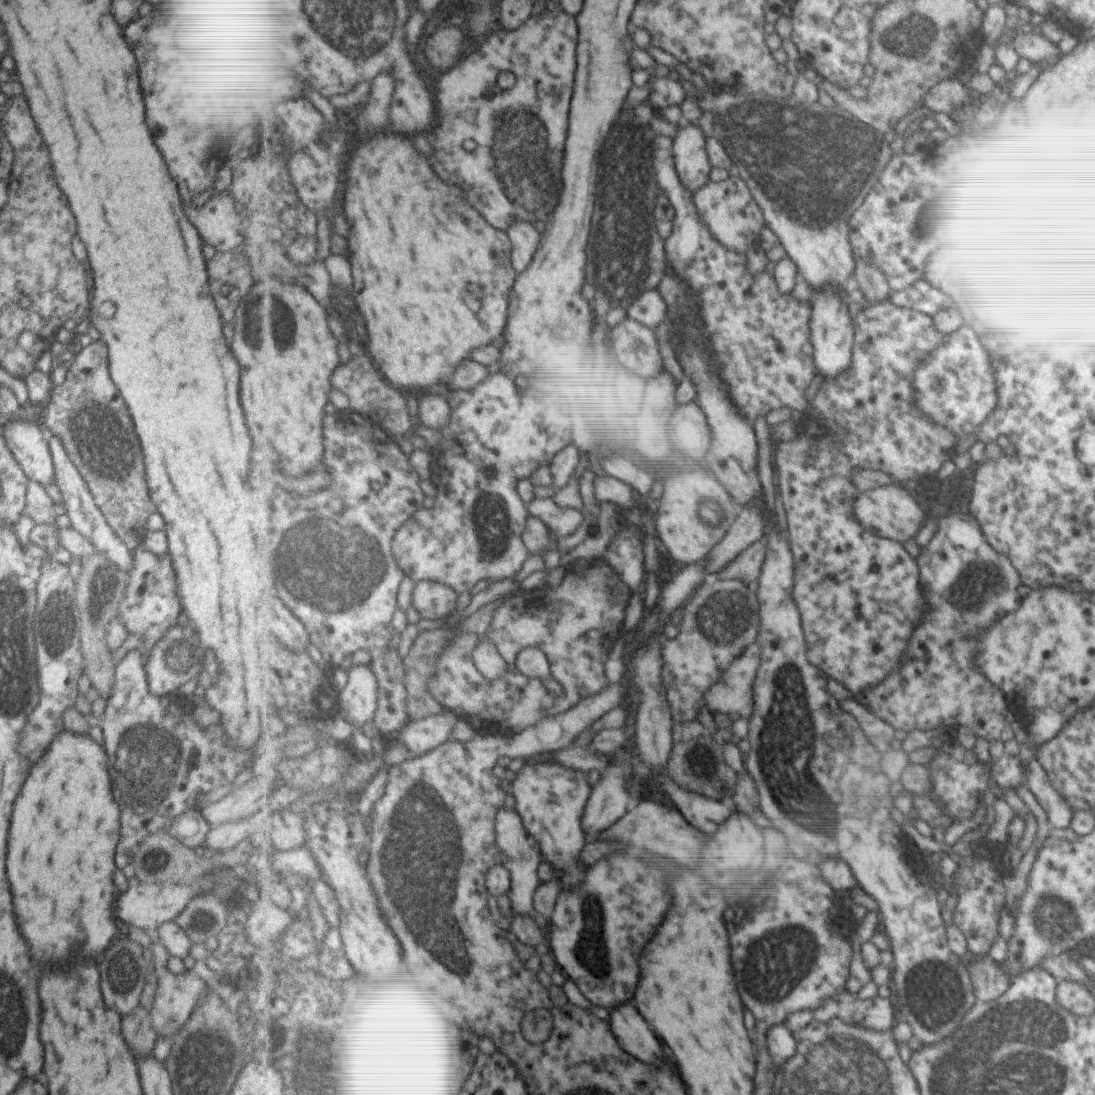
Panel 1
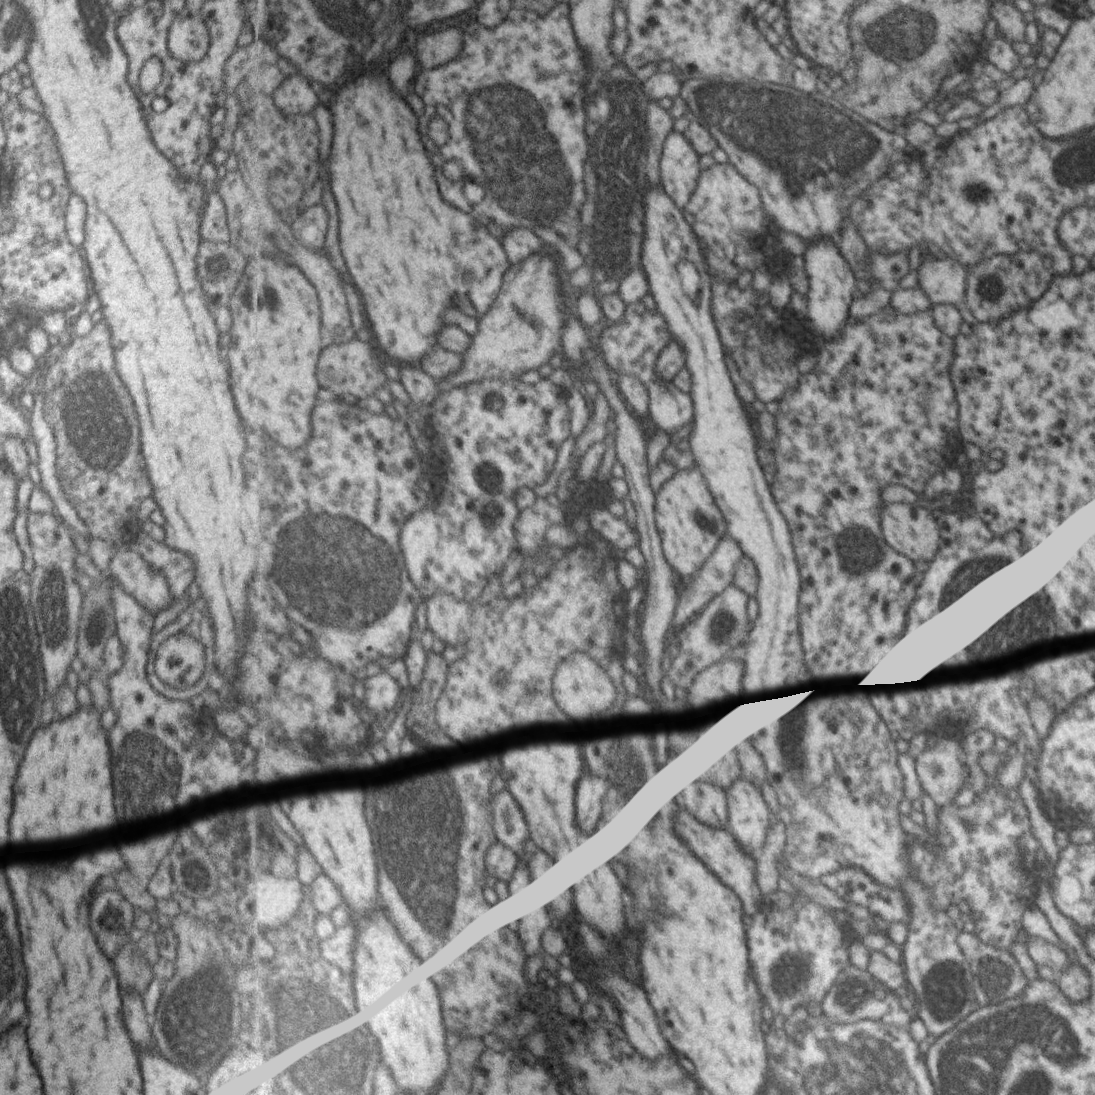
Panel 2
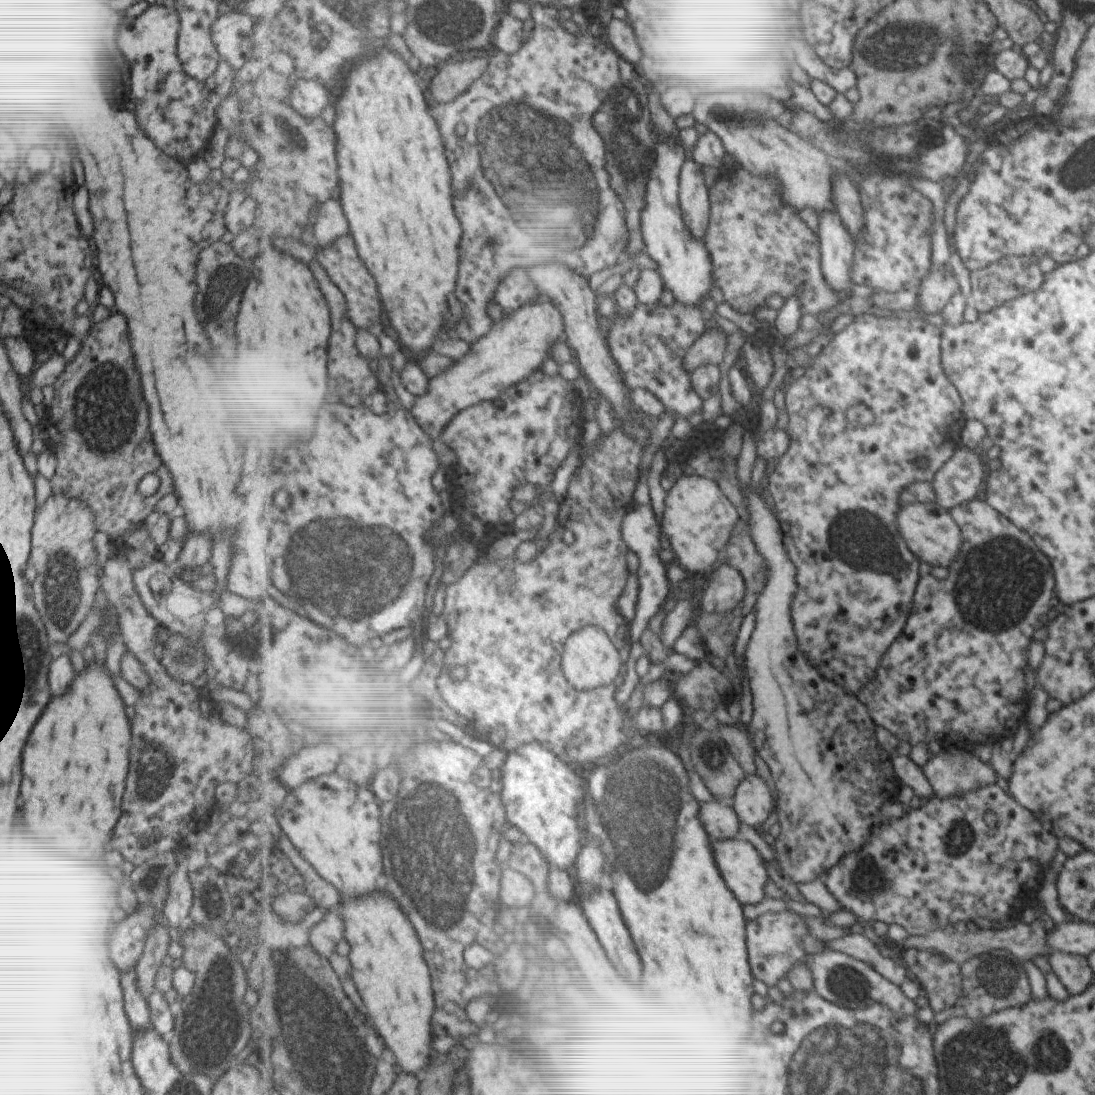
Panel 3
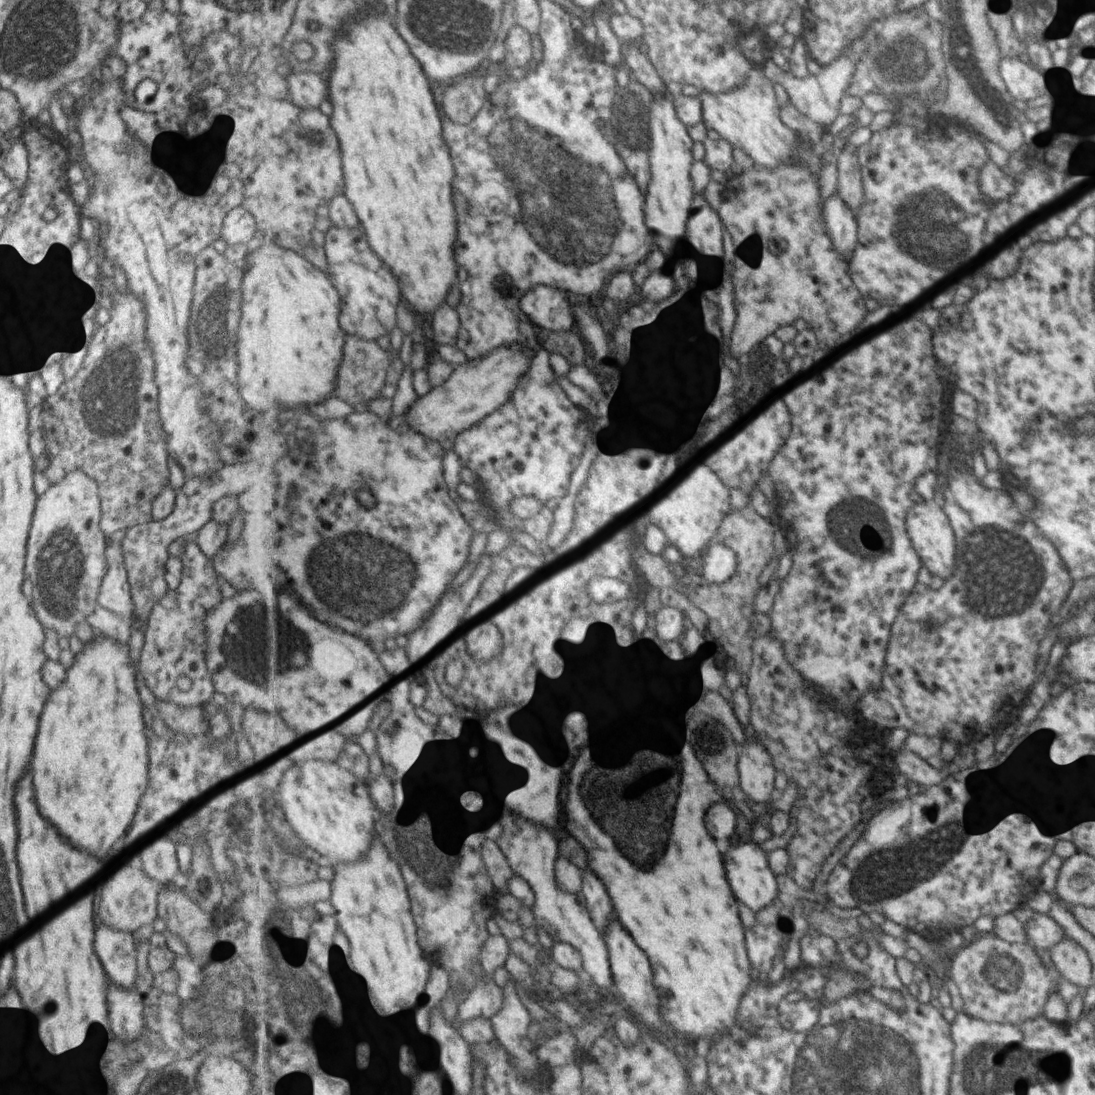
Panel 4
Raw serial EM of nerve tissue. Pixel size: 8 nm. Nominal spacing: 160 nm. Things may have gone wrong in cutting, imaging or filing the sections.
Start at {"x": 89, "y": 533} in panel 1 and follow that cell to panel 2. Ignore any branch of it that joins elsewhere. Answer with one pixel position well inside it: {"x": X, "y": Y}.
{"x": 149, "y": 591}

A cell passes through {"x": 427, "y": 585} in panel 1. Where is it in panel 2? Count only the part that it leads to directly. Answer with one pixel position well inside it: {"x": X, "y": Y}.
{"x": 503, "y": 696}

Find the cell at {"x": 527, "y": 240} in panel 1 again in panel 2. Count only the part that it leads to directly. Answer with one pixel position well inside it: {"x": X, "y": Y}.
{"x": 520, "y": 243}

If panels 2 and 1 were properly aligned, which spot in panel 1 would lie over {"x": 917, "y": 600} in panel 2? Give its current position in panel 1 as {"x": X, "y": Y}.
{"x": 922, "y": 590}

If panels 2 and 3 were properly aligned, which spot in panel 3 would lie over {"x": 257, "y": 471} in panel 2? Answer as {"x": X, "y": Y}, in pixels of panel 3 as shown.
{"x": 265, "y": 474}

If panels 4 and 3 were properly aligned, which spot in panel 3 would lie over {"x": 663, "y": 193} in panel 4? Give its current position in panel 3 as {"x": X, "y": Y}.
{"x": 657, "y": 185}

